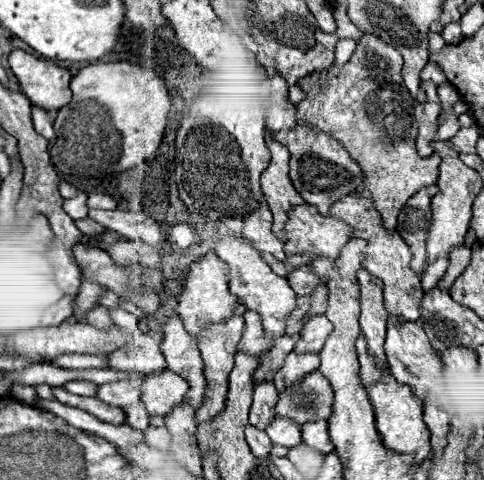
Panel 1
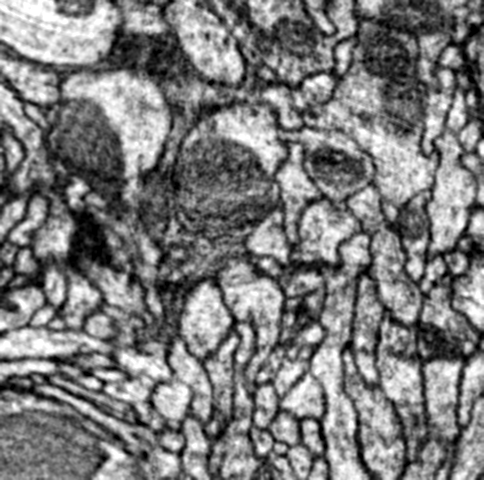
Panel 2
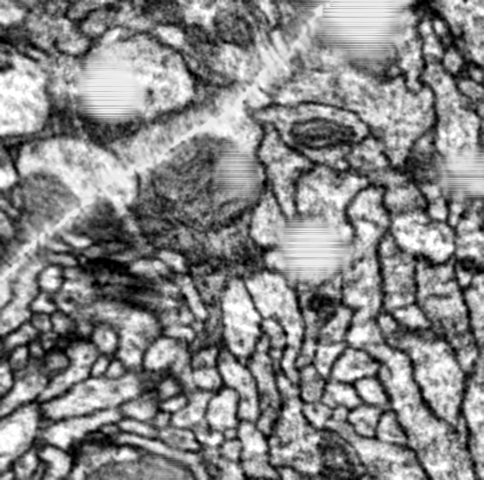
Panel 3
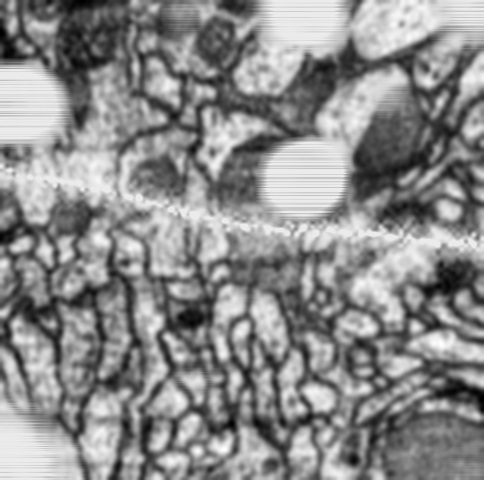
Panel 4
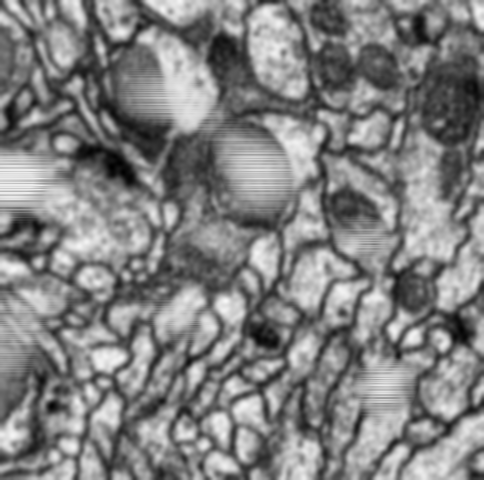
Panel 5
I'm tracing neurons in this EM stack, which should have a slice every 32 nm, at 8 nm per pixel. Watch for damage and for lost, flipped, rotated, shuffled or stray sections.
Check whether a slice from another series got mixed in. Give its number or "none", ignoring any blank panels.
none

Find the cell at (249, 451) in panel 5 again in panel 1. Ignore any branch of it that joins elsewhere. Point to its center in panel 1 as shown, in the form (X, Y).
(315, 432)

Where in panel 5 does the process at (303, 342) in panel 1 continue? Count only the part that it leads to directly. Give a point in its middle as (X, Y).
(265, 371)

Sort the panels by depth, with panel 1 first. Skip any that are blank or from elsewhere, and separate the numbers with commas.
1, 2, 3, 4, 5

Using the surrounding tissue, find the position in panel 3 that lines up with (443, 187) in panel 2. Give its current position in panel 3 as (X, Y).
(446, 120)

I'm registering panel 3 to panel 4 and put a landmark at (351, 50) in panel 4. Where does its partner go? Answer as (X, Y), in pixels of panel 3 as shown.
(55, 105)

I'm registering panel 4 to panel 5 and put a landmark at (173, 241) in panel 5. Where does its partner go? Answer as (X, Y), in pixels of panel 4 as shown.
(294, 264)

